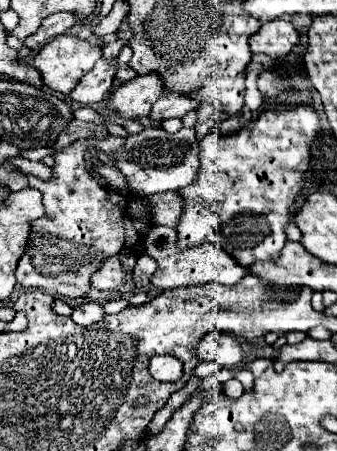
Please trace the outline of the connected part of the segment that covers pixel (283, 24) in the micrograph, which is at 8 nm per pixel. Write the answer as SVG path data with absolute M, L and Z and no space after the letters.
M267 20L251 38L251 54L267 54L273 60L285 60L299 42L299 34L287 20Z

